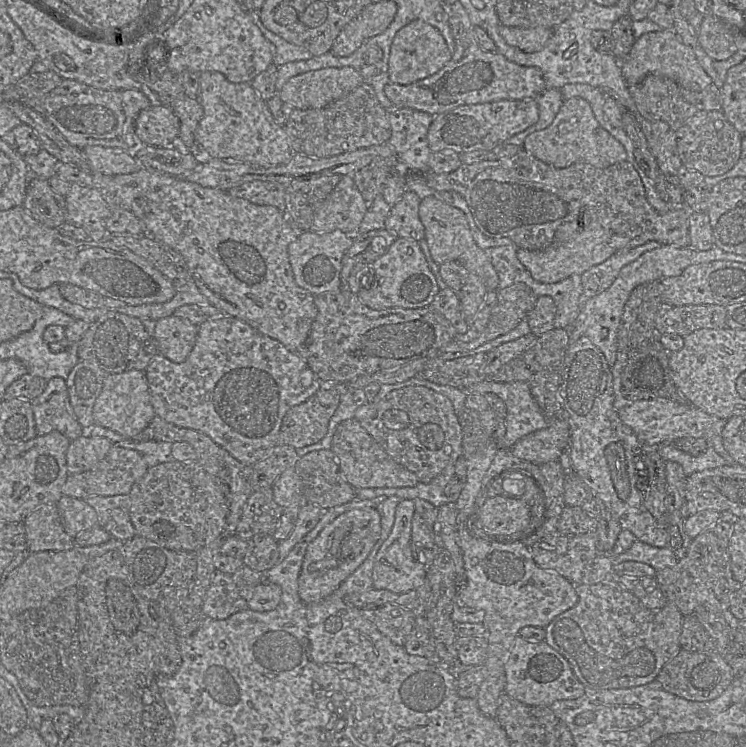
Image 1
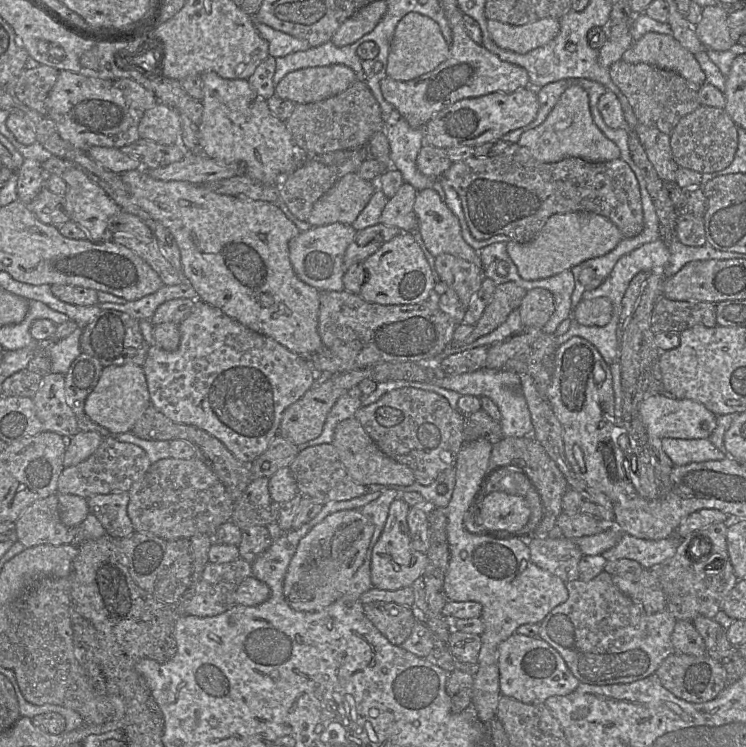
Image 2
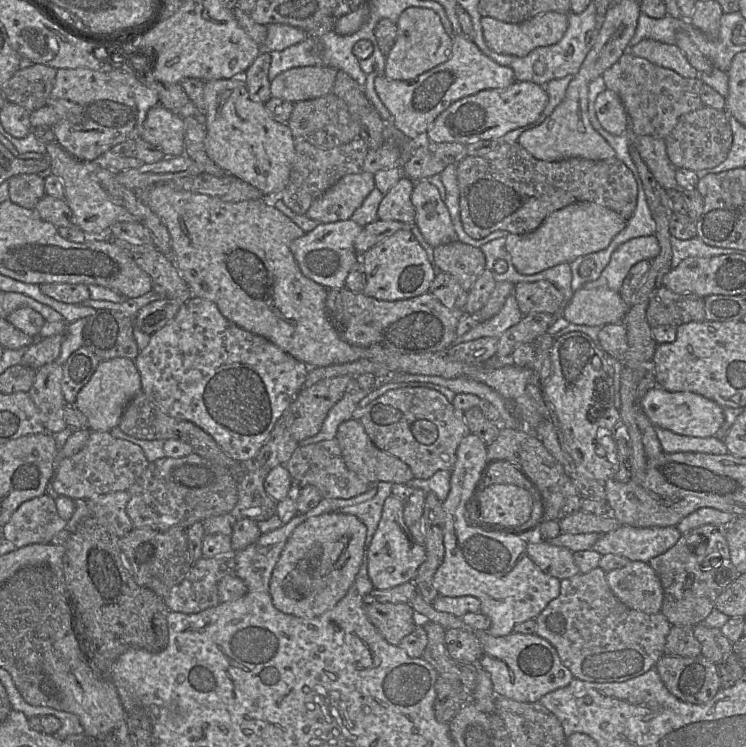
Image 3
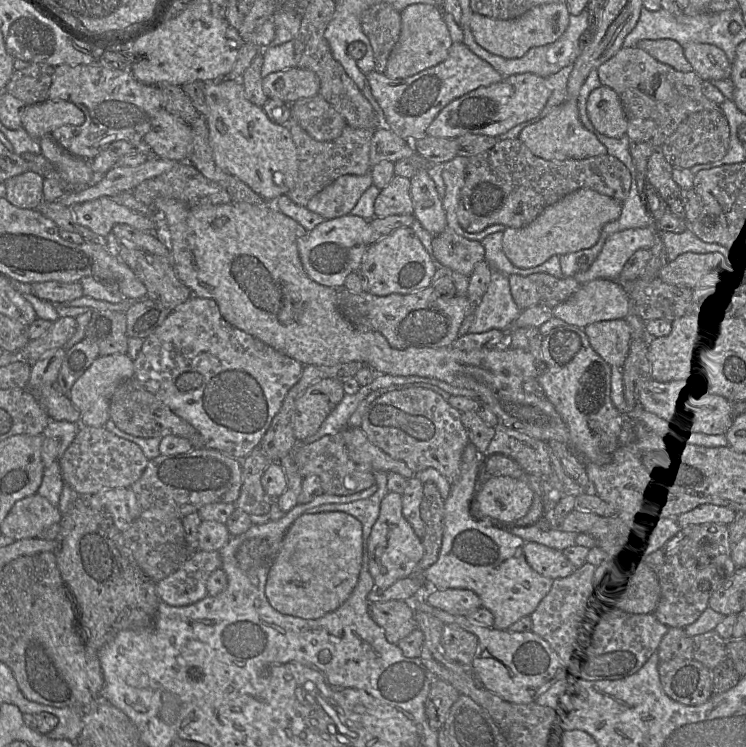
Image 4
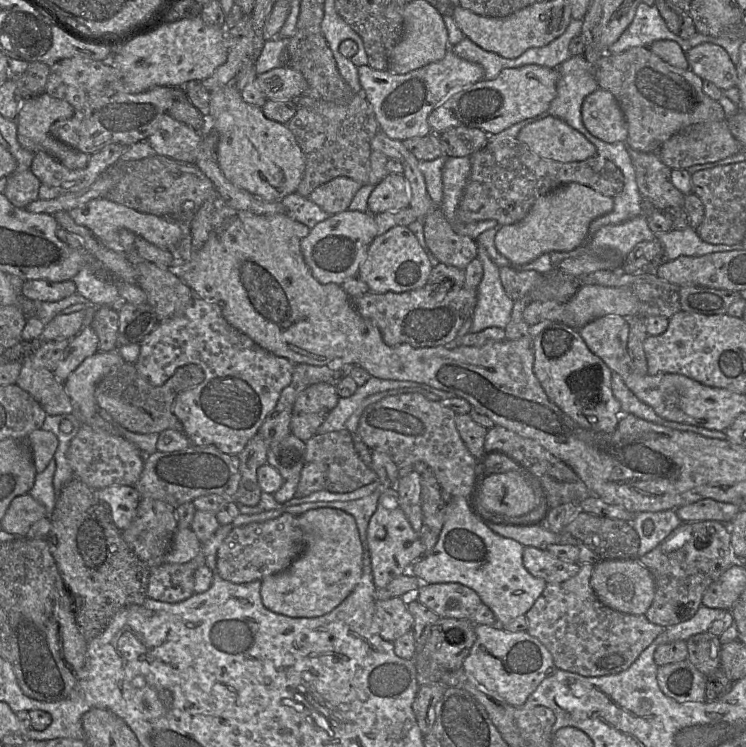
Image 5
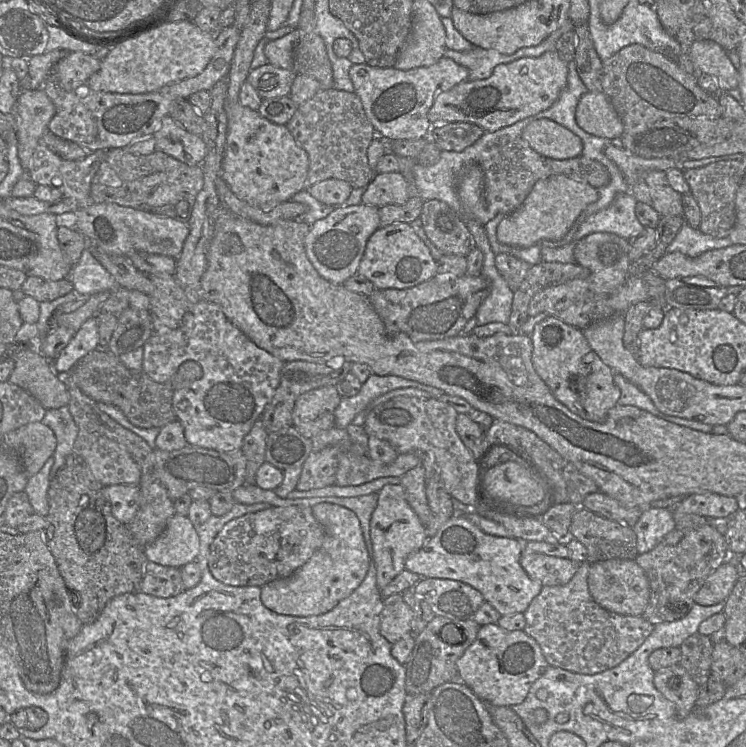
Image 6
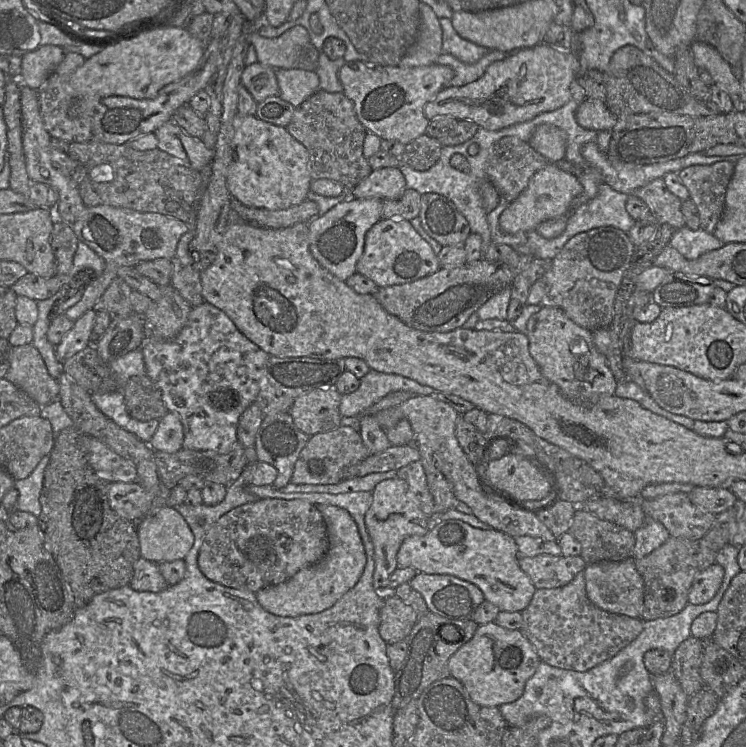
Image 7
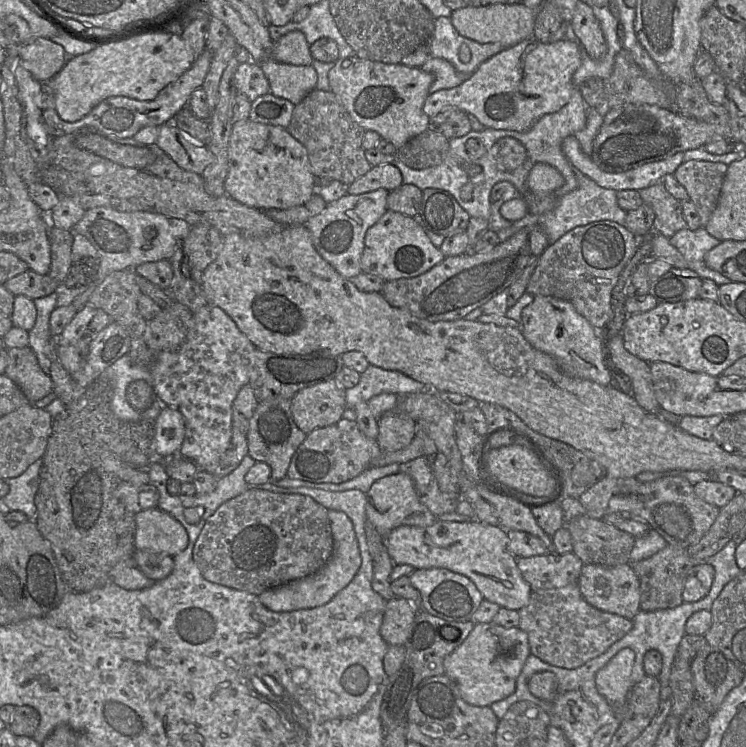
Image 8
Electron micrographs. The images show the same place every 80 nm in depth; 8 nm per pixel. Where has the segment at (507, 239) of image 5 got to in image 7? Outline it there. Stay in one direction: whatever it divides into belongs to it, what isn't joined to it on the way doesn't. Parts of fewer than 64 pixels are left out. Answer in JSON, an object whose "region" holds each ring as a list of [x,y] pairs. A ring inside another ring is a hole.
{"region":[[[550,162],[546,167],[537,171],[530,178],[526,189],[516,200],[509,203],[500,216],[500,227],[508,234],[536,230],[544,221],[567,216],[574,207],[574,200],[583,193],[583,190],[577,176],[561,170],[555,163]]]}

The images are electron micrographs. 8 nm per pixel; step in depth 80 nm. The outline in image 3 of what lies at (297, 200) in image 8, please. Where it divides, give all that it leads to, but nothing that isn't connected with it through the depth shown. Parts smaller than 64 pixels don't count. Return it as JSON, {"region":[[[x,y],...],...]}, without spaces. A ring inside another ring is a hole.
{"region":[[[243,77],[206,81],[205,149],[223,171],[257,188],[267,198],[278,197],[289,181],[295,160],[295,138],[286,123],[276,122],[265,105],[250,98]]]}

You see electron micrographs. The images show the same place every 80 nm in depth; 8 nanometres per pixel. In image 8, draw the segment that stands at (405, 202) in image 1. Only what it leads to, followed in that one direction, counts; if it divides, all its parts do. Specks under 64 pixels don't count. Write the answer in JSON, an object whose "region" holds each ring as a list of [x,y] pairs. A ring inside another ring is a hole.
{"region":[[[393,164],[372,166],[363,176],[356,179],[348,186],[347,193],[358,195],[383,188],[392,191],[403,184],[399,169]]]}

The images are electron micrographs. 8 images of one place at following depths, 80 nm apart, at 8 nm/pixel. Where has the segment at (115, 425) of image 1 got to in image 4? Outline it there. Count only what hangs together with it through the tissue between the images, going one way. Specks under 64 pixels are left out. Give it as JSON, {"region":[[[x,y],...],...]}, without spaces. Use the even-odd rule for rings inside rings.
{"region":[[[127,354],[99,356],[91,366],[77,379],[69,391],[69,398],[80,413],[80,425],[105,427],[110,420],[110,398],[117,386],[134,377],[134,360]]]}

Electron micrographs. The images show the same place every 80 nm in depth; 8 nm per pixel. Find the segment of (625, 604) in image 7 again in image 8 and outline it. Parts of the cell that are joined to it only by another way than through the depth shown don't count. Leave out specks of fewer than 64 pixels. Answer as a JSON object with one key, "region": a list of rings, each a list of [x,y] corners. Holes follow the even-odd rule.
{"region":[[[584,564],[577,579],[580,592],[593,607],[608,613],[633,619],[640,609],[640,581],[631,564],[602,566]]]}

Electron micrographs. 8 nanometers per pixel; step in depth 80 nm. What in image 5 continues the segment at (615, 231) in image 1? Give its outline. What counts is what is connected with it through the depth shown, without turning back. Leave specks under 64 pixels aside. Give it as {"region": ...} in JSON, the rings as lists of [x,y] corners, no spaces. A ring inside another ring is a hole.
{"region":[[[516,138],[504,139],[502,142],[497,142],[497,143],[493,142],[488,147],[488,149],[486,149],[486,147],[487,146],[485,146],[478,152],[474,153],[470,157],[471,158],[471,170],[470,170],[470,174],[469,174],[466,186],[463,191],[463,196],[461,198],[460,204],[459,204],[459,219],[464,223],[479,222],[479,221],[490,220],[490,219],[496,220],[498,222],[498,224],[500,224],[500,225],[509,225],[509,224],[517,223],[526,217],[526,215],[532,208],[533,204],[539,197],[550,193],[551,191],[555,190],[556,188],[558,188],[562,185],[572,183],[572,182],[587,186],[587,187],[589,187],[605,196],[611,197],[611,198],[614,198],[616,195],[618,195],[622,191],[623,186],[624,186],[624,176],[623,176],[621,170],[612,161],[610,161],[604,157],[593,156],[593,157],[590,157],[588,159],[578,161],[578,162],[562,163],[562,162],[558,162],[555,160],[544,159],[544,158],[539,157],[537,154],[532,152],[526,145],[521,143]]]}

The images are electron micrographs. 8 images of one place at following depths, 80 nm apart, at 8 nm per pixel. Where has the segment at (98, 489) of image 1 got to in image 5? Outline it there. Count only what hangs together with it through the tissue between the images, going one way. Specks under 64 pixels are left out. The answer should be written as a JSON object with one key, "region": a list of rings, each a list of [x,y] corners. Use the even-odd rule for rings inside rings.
{"region":[[[82,424],[70,443],[67,459],[74,477],[98,490],[110,486],[134,486],[142,474],[145,456],[139,448],[122,436],[110,435]]]}

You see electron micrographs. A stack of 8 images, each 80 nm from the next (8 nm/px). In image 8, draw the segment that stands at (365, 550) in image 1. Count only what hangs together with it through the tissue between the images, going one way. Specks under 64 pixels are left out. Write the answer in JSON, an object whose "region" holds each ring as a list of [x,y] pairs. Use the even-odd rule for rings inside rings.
{"region":[[[328,510],[333,538],[333,552],[326,564],[315,573],[280,586],[267,589],[258,595],[260,602],[274,612],[290,612],[315,608],[328,603],[345,588],[357,574],[361,566],[361,555],[351,519],[341,511]]]}

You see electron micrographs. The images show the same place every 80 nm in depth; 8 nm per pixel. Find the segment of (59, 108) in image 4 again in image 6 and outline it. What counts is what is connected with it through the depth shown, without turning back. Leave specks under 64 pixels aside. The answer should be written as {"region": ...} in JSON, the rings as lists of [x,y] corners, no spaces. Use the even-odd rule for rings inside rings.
{"region":[[[42,88],[22,90],[15,113],[18,156],[27,176],[34,151],[48,131],[56,108]]]}

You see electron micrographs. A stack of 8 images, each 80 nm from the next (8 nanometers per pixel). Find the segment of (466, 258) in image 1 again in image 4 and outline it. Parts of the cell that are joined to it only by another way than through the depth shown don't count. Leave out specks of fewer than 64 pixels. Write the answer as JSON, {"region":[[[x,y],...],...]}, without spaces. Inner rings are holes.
{"region":[[[420,169],[410,181],[414,217],[432,236],[442,233],[448,227],[446,213],[427,169]]]}

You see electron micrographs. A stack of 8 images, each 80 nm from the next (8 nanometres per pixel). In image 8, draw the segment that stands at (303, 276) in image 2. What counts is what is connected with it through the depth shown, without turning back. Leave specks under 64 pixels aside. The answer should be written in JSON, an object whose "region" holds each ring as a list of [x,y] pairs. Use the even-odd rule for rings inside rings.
{"region":[[[383,188],[358,195],[347,193],[328,203],[321,213],[311,217],[306,223],[318,253],[344,278],[351,279],[362,272],[360,259],[364,237],[367,230],[387,211],[388,194],[389,191]]]}

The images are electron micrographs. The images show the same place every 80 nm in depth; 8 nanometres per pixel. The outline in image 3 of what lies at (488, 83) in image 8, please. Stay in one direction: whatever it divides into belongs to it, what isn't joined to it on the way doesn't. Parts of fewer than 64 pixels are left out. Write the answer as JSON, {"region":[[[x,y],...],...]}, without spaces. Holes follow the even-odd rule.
{"region":[[[515,81],[507,88],[487,89],[453,102],[431,123],[425,137],[429,142],[456,142],[467,145],[479,140],[500,138],[509,131],[534,122],[548,101],[545,88],[529,81]]]}

